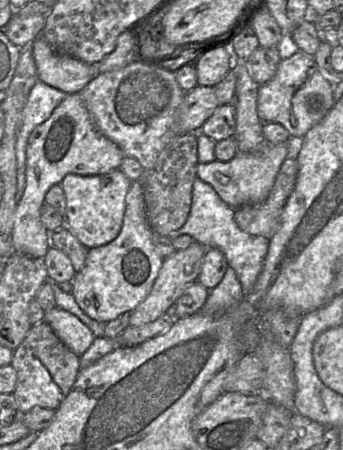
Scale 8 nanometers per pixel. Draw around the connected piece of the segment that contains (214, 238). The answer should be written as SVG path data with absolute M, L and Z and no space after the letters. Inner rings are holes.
M198 177L193 182L191 209L185 224L167 237L172 241L181 235L191 236L195 242L205 248L221 250L227 259L228 266L236 272L244 296L252 303L254 286L263 268L269 239L250 235L241 230L235 221L235 209L225 204L215 189Z

